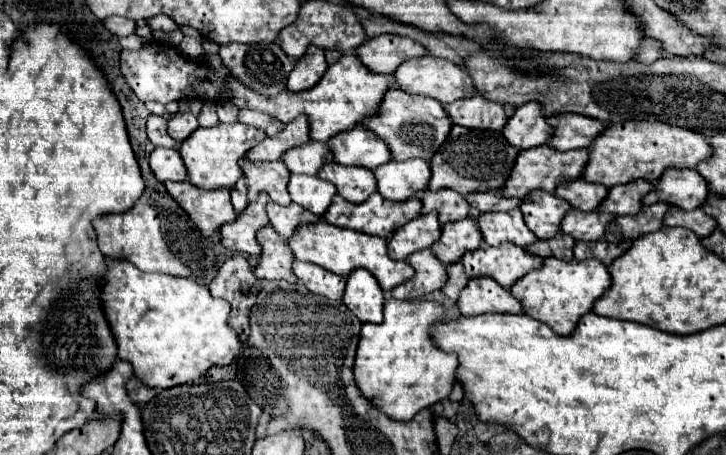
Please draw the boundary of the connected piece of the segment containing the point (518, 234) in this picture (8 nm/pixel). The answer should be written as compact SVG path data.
M513 209L507 213L483 213L477 217L477 223L487 245L497 247L509 241L519 247L527 247L537 241L535 233L527 229L521 209Z

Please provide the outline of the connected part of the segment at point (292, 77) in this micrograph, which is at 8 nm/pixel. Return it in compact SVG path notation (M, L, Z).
M309 47L305 55L295 63L293 71L289 73L287 89L293 93L299 93L299 91L307 91L315 87L319 79L323 77L325 69L327 69L327 61L325 61L323 49Z

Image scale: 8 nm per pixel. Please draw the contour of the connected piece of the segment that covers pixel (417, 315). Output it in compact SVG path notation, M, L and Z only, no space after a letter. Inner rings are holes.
M387 299L381 325L363 325L355 357L355 381L365 397L389 417L409 421L425 407L449 397L457 377L457 355L441 351L431 337L431 329L447 321L445 307L437 301Z

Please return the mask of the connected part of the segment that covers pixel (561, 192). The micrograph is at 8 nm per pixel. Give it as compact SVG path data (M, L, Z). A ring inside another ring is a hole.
M579 177L575 181L557 185L555 193L557 193L557 197L569 201L571 207L575 207L575 209L595 211L601 205L601 201L607 197L609 189L605 185L589 183L589 181L585 181L585 179Z

